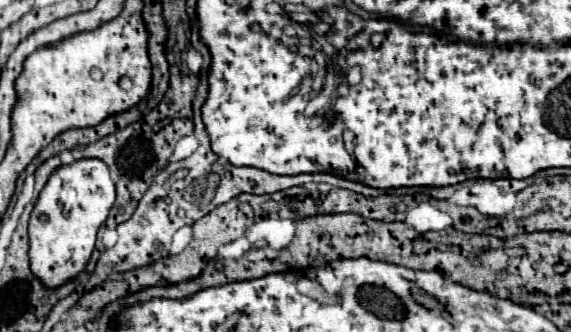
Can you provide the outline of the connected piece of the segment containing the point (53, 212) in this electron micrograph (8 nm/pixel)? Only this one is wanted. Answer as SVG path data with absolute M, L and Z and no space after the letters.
M79 159L57 167L49 175L29 217L31 271L43 285L59 287L85 269L95 249L97 229L107 219L113 203L115 185L101 159Z

